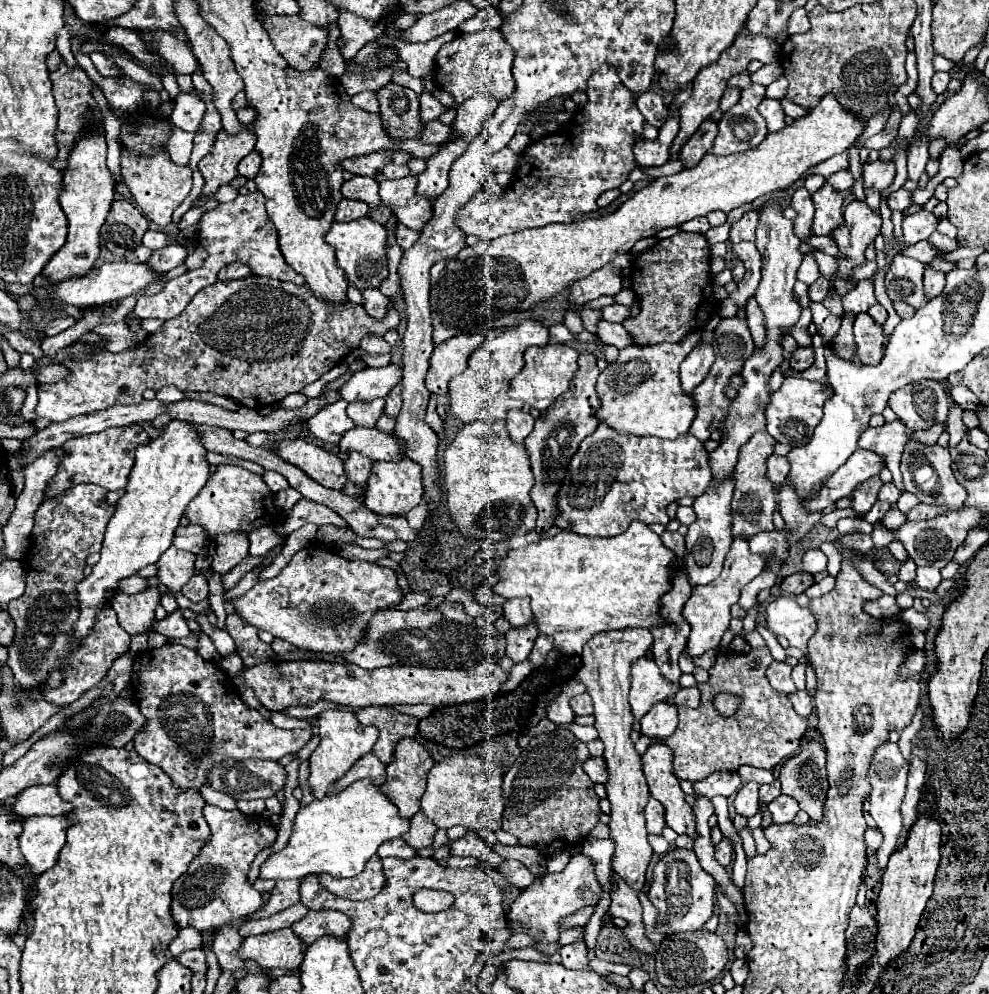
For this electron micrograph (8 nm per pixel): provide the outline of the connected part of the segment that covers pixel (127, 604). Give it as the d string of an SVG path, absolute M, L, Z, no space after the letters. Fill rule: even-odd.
M149 578L149 584L151 586L139 594L117 594L113 602L117 622L129 636L145 634L155 620L155 608L159 604L159 580Z

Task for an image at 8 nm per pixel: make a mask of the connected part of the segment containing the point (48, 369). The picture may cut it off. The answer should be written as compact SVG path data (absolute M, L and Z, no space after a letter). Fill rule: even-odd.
M61 364L57 366L39 366L39 370L35 370L35 378L39 384L47 384L47 382L59 382L61 378L67 378L67 368L63 368Z

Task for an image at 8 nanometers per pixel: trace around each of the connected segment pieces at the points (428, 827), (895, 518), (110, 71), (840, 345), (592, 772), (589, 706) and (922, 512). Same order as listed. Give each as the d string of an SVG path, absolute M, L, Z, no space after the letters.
M417 812L413 818L411 818L411 828L409 832L403 836L403 840L415 848L415 850L421 850L421 848L429 848L433 844L433 836L437 832L437 826L433 826L433 822L429 822L429 818L425 818L421 812Z
M891 508L891 510L883 516L881 522L883 522L887 528L897 528L897 526L905 524L907 518L905 518L905 514L903 514L899 508Z
M92 52L89 54L94 66L97 68L98 72L105 77L119 77L122 75L121 70L115 66L115 64L108 58L104 57L99 52Z
M847 314L843 316L843 322L841 322L841 328L837 332L837 336L833 338L833 352L843 358L843 360L851 360L851 356L855 354L857 346L853 342L853 314Z
M591 758L591 760L585 764L585 772L589 774L589 778L591 778L595 784L607 784L609 772L607 772L607 766L605 766L605 758Z
M587 692L575 696L575 698L571 700L571 708L573 708L573 712L575 712L577 716L581 716L581 714L593 714L593 702L591 702L591 698L589 698Z
M919 503L907 514L909 520L929 520L938 515L946 514L947 508L944 506L926 505Z

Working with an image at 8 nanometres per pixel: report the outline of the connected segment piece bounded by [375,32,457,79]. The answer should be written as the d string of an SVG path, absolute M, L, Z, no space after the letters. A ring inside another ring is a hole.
M447 32L447 34L443 34L443 36L439 36L439 38L433 38L433 40L429 40L429 42L409 44L409 42L403 42L403 40L399 40L399 38L389 38L387 34L383 34L383 36L377 36L375 42L395 46L399 56L403 58L408 65L408 73L415 78L423 79L423 76L429 74L429 70L433 68L433 64L435 64L435 54L439 52L439 48L441 48L445 42L451 42L455 36L457 36L457 32Z

